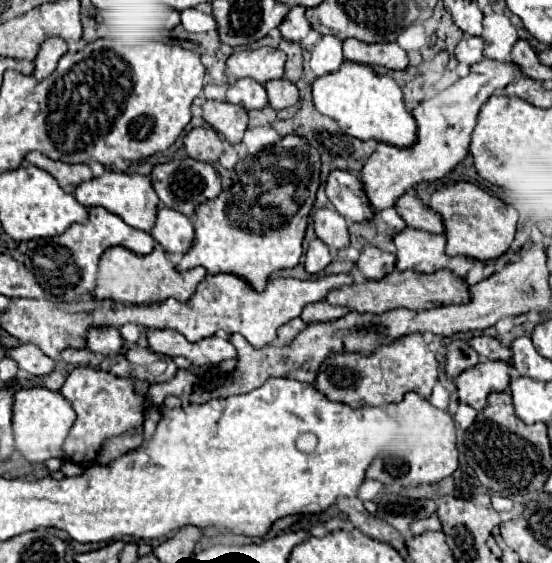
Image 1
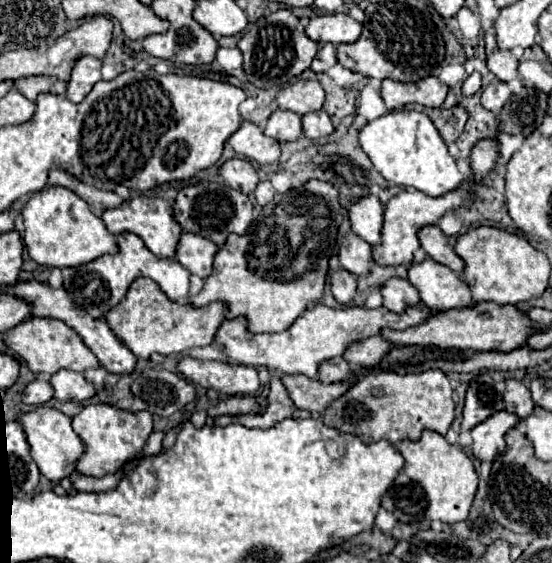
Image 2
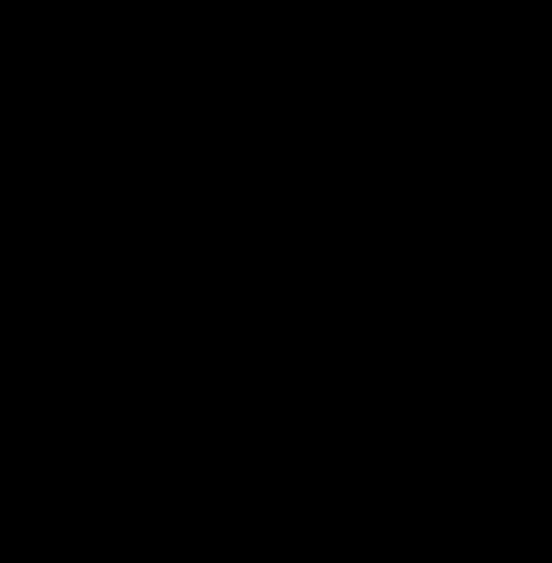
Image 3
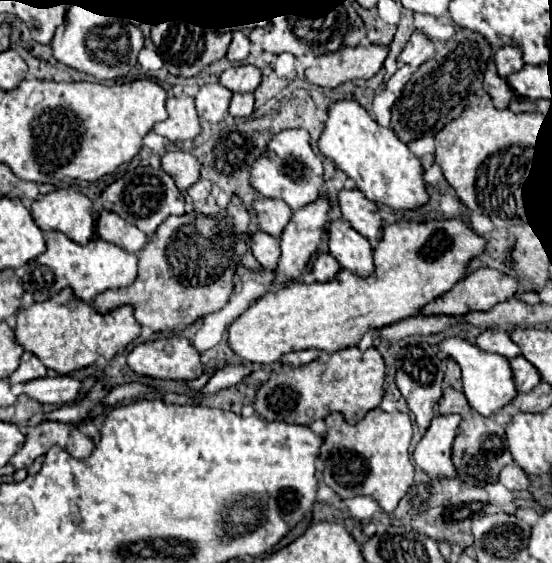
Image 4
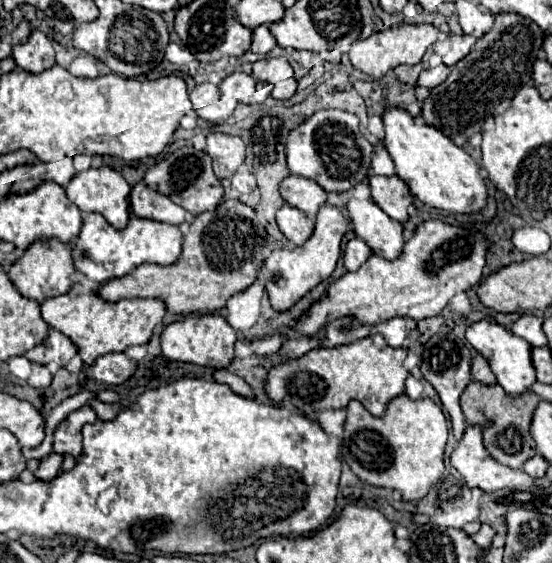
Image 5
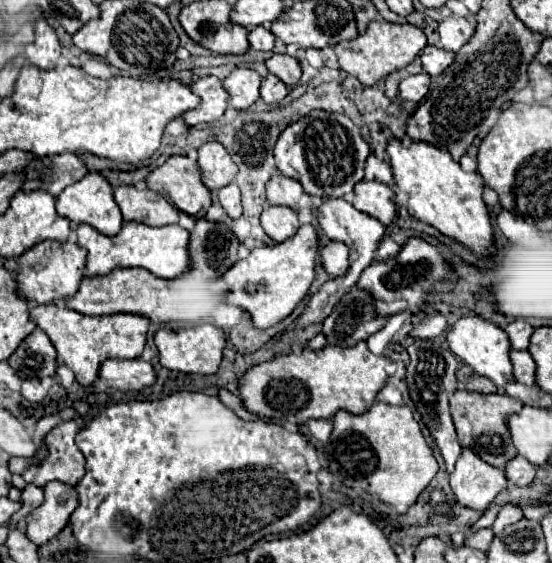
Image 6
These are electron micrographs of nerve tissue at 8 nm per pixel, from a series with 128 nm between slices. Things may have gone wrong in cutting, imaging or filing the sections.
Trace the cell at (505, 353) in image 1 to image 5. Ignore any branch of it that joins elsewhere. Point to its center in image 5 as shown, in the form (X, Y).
(481, 371)

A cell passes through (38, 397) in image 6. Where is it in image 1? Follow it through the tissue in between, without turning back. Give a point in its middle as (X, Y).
(7, 370)

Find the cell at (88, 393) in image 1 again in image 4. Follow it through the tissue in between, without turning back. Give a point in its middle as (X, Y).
(79, 439)

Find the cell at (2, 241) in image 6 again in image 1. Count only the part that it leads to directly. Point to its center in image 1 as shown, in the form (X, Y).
(31, 206)

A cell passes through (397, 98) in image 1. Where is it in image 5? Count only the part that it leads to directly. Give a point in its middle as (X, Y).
(442, 175)

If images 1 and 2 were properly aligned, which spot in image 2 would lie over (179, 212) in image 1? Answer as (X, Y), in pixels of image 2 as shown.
(210, 240)

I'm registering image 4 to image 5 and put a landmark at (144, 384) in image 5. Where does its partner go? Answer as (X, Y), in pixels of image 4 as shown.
(109, 405)

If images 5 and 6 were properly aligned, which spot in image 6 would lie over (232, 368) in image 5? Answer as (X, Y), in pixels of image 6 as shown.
(223, 373)

